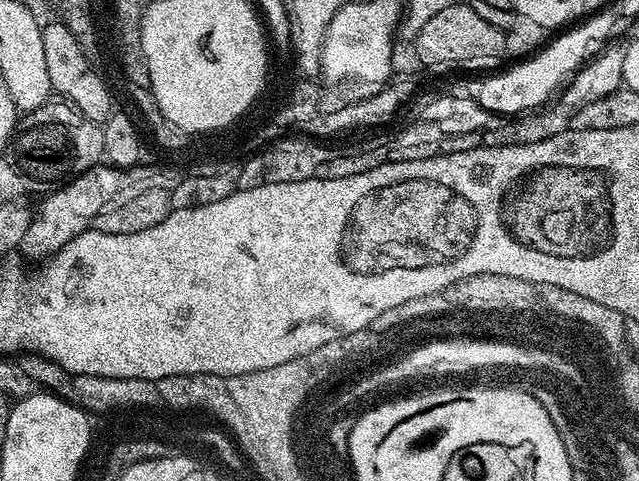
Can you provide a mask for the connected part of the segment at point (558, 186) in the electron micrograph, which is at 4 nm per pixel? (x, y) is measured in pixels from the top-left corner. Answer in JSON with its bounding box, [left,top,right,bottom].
[497,162,617,262]

